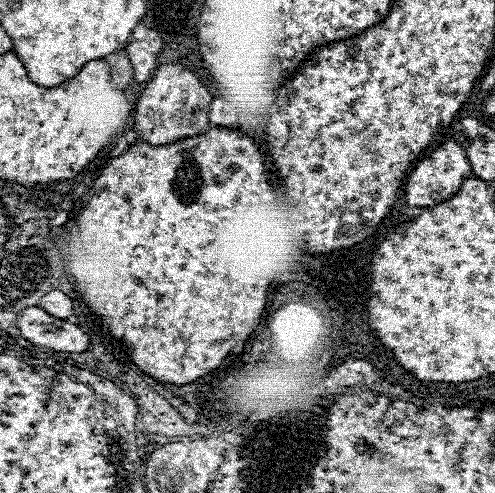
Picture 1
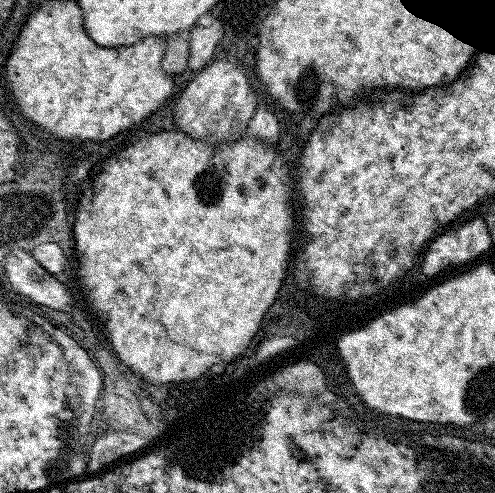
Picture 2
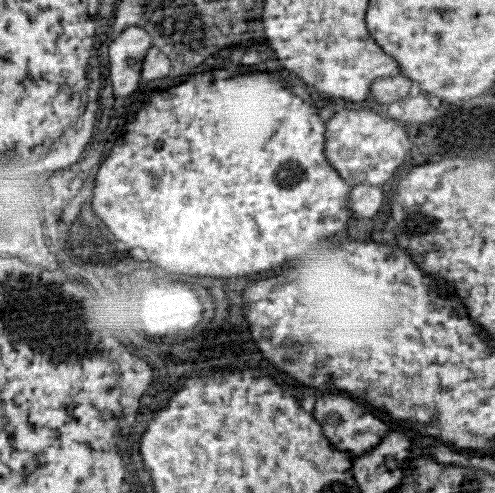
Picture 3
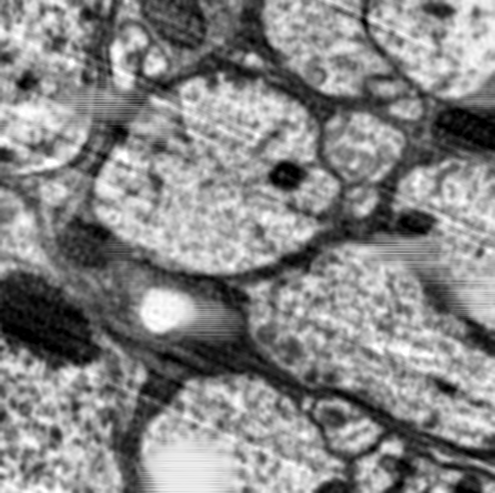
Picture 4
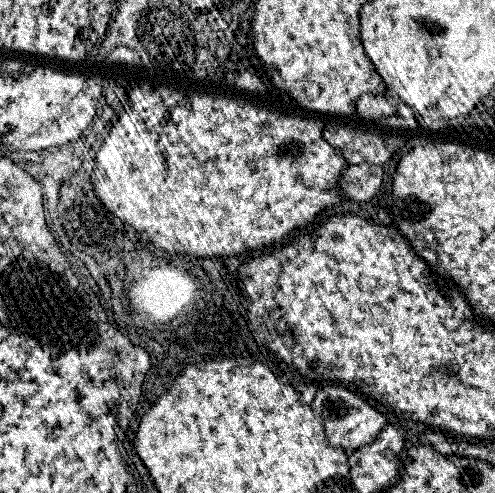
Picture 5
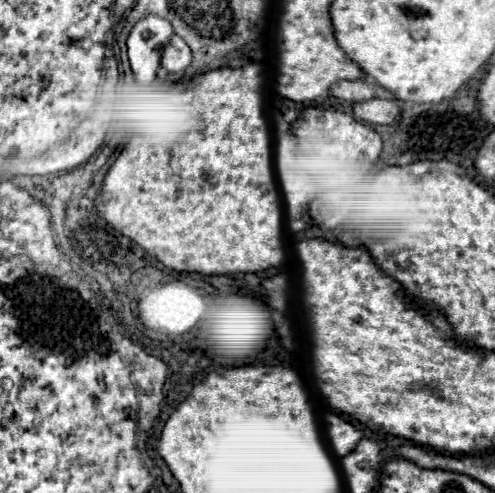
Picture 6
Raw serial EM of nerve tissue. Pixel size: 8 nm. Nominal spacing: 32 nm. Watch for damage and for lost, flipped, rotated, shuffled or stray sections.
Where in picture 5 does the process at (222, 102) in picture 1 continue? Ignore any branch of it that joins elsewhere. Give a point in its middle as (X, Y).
(361, 183)

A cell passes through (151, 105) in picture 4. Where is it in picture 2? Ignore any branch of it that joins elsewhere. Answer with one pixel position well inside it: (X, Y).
(183, 244)

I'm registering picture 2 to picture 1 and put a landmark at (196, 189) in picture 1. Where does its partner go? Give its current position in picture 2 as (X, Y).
(219, 190)

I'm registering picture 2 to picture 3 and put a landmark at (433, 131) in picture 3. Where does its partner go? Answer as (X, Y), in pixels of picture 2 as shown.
(229, 36)

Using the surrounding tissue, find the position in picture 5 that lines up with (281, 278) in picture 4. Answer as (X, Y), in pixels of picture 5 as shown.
(287, 256)

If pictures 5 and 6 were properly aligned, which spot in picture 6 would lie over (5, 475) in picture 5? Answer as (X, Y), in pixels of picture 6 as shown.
(16, 479)

